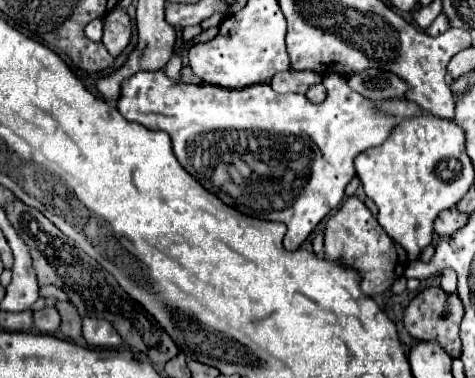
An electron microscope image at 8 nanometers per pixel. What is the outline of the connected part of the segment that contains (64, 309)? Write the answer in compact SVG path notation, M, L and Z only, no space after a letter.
M56 302L56 310L62 316L62 324L60 324L60 332L70 338L70 340L78 340L82 336L80 330L80 316L76 312L76 308L70 302Z

